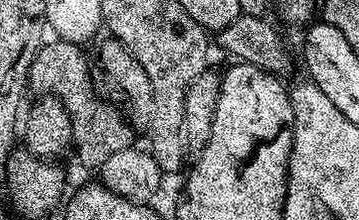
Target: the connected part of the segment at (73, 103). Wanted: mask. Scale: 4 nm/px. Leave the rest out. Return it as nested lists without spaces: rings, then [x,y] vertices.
[[[54,38],[51,41],[43,43],[34,55],[27,76],[29,89],[39,95],[53,95],[61,101],[71,120],[72,144],[79,162],[86,168],[100,170],[112,154],[135,143],[136,133],[117,107],[114,109],[94,96],[86,50],[67,40]]]

